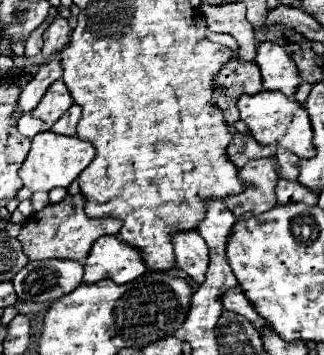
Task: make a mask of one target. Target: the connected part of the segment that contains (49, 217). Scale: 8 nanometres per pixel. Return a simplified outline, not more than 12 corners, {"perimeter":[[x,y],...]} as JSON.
{"perimeter":[[84,195],[34,213],[18,235],[24,255],[82,263],[122,221],[90,219]]}

